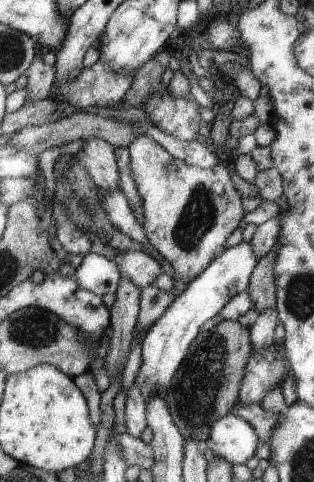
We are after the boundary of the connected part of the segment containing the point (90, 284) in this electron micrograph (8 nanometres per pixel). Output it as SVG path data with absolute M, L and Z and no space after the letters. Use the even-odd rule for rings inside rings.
M90 252L83 256L82 262L71 278L83 290L102 297L106 294L115 295L120 285L121 275L114 261Z

